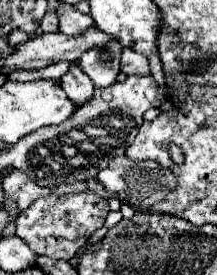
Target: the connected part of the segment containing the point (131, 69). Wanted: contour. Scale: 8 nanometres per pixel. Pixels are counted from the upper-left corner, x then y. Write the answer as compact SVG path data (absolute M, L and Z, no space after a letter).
M123 48L123 54L121 54L121 72L125 72L125 74L137 74L137 76L147 74L149 72L147 56L135 54L133 50Z

